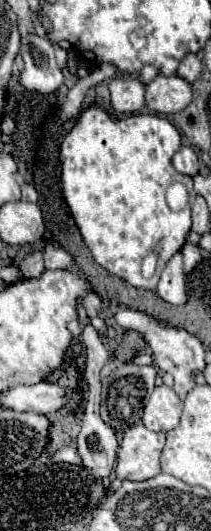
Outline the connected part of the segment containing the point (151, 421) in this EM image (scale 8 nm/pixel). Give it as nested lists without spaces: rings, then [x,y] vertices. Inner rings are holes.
[[[159,385],[155,387],[153,395],[149,397],[145,411],[143,411],[143,425],[149,431],[171,431],[173,427],[177,427],[179,419],[181,419],[181,411],[183,411],[183,403],[177,397],[177,393],[167,387],[167,385]]]

